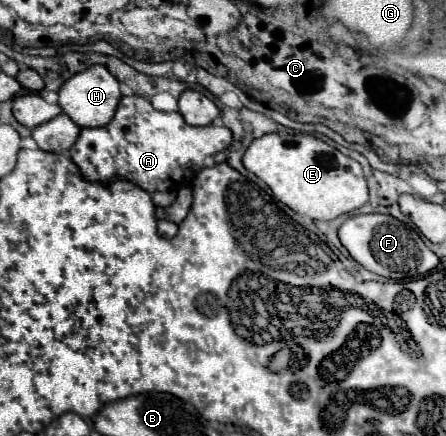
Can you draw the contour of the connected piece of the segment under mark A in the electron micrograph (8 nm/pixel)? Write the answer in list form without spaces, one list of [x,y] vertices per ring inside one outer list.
[[[123,97],[109,125],[99,129],[81,129],[77,143],[69,149],[71,161],[91,183],[111,185],[115,179],[125,179],[147,193],[177,191],[199,173],[203,159],[227,149],[231,131],[227,127],[205,125],[191,127],[179,113],[157,111],[147,97]]]

